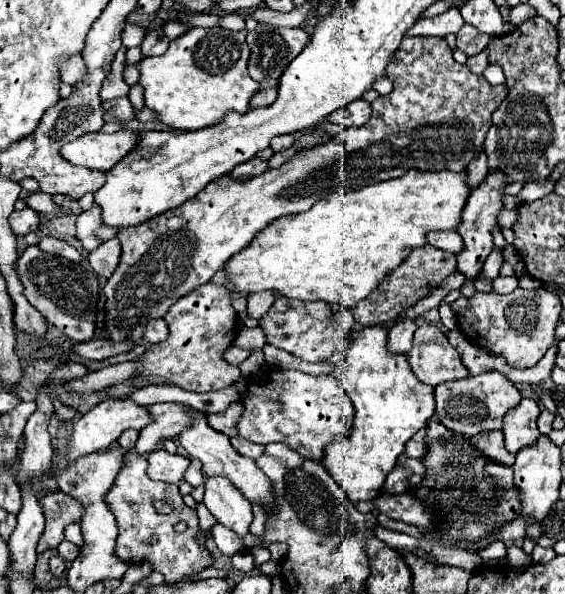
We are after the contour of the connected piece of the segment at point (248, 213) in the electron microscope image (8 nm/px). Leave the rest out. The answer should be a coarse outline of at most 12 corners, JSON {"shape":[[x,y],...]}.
{"shape":[[404,38],[364,126],[220,176],[116,234],[108,338],[210,282],[280,216],[466,170],[508,96]]}

